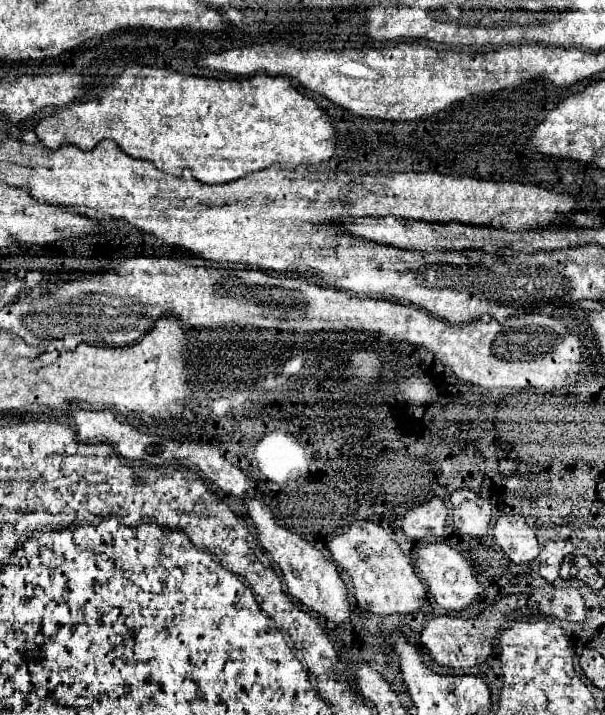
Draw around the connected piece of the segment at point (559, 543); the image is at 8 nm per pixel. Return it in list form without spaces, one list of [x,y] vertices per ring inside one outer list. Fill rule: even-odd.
[[[549,540],[539,552],[539,572],[547,582],[559,578],[559,568],[563,558],[575,556],[575,546],[565,540]]]

